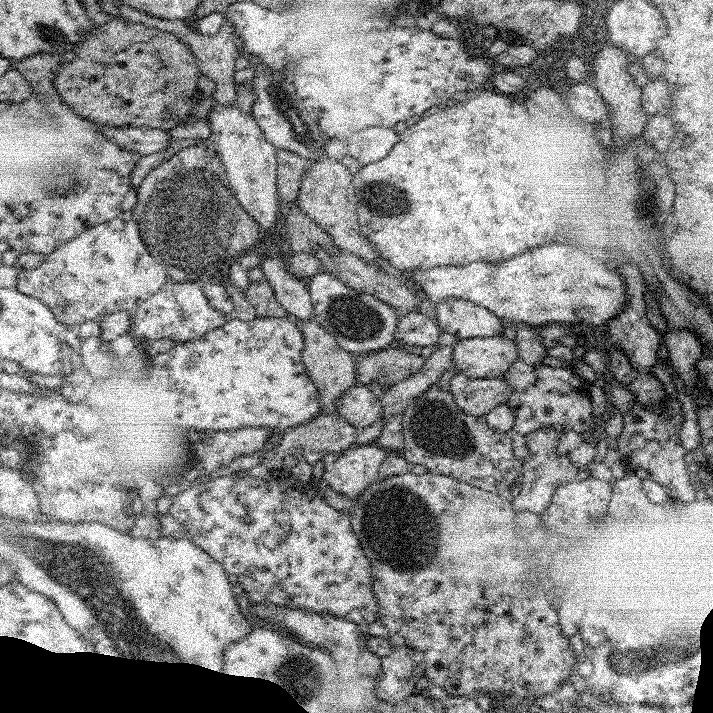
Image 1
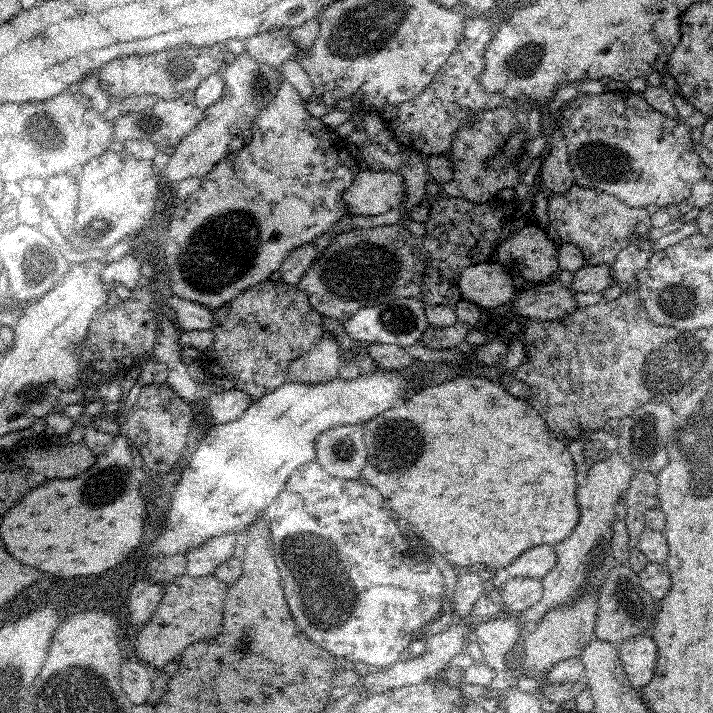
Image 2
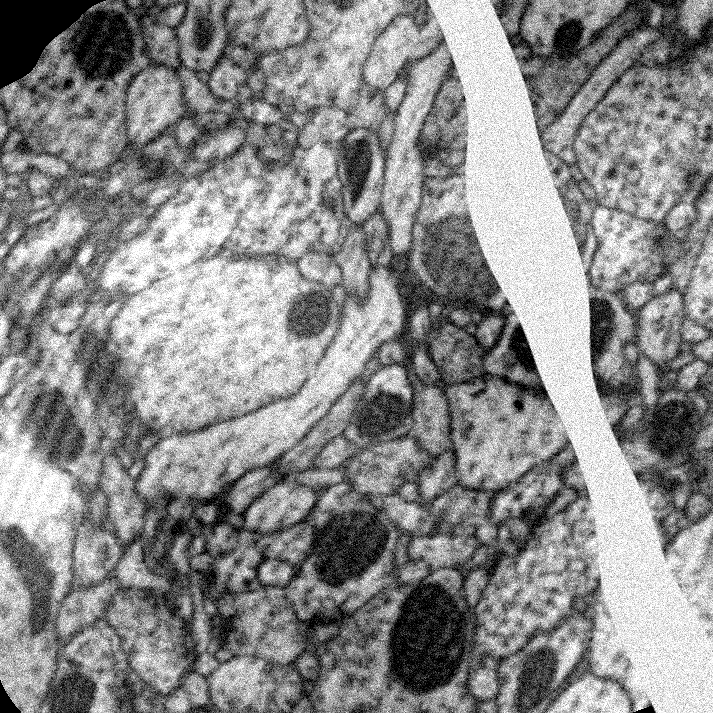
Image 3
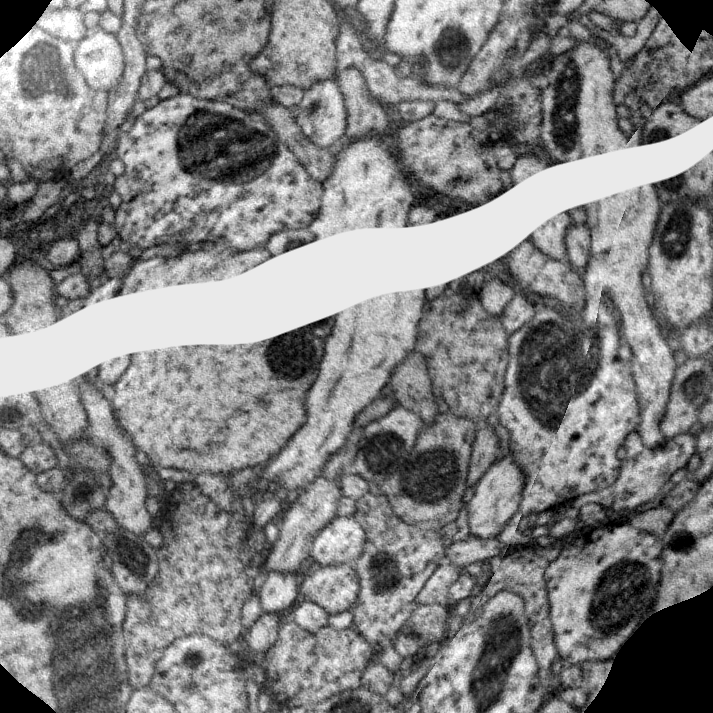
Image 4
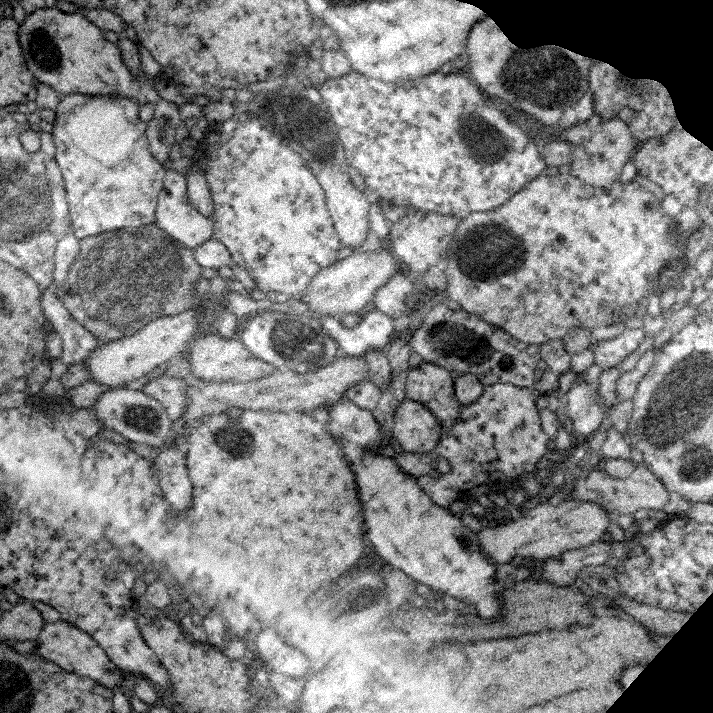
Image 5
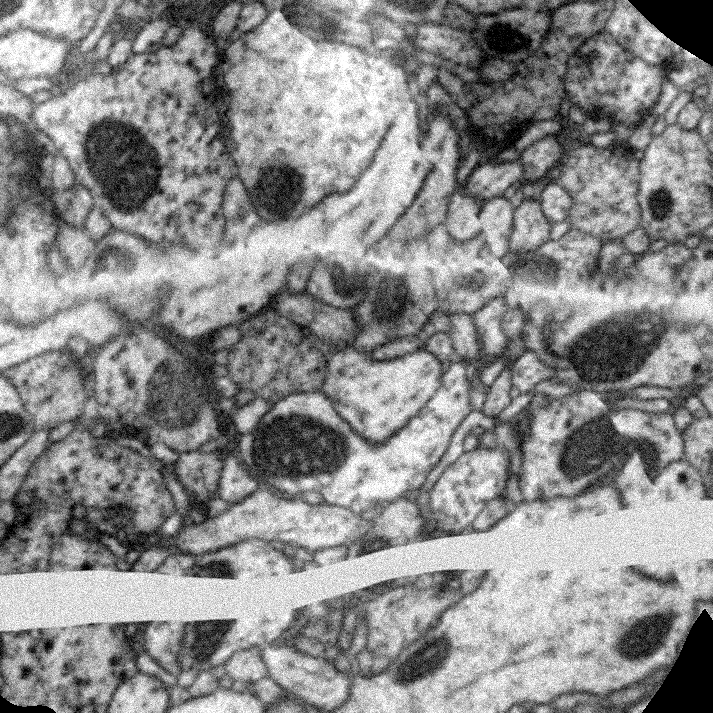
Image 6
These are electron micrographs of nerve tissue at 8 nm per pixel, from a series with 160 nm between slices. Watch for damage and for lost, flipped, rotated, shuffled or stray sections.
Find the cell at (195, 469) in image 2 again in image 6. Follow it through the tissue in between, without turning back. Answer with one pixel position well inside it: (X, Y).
(224, 274)

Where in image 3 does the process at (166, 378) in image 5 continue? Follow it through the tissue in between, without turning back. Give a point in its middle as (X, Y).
(378, 235)

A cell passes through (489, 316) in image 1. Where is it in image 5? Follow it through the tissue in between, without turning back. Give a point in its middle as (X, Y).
(350, 425)

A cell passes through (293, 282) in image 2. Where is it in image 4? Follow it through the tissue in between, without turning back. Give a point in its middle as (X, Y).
(485, 450)

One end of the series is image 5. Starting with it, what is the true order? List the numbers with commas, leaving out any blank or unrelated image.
5, 1, 3, 6, 4, 2

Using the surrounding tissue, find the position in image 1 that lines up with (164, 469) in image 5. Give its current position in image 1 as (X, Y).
(368, 133)

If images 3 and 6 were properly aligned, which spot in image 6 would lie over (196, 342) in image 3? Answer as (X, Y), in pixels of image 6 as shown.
(307, 81)

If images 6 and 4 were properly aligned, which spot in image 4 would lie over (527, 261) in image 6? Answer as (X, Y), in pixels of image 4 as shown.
(363, 578)

